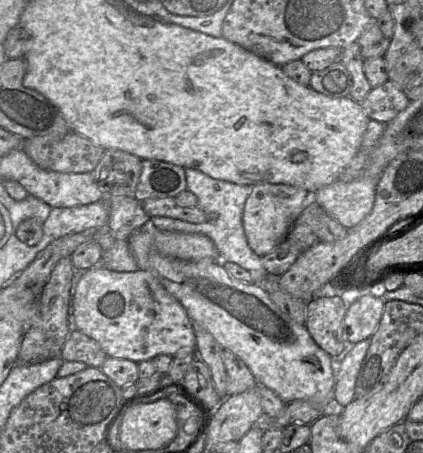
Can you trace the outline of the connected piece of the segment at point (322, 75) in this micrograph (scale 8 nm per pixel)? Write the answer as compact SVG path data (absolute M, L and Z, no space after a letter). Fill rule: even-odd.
M337 62L324 70L312 72L309 87L331 98L349 97L352 76L341 62Z

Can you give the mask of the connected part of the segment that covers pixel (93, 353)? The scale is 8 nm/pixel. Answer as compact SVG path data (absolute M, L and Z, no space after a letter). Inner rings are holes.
M74 329L69 332L59 357L64 361L83 362L100 369L108 355L98 342Z

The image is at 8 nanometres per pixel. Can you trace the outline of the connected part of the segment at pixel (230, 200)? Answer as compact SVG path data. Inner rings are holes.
M185 168L185 177L188 191L198 199L197 207L202 209L208 220L204 223L190 223L170 217L152 217L151 224L158 230L180 233L194 233L209 237L219 252L219 262L233 262L248 270L254 279L254 284L261 284L267 277L262 257L250 248L243 228L242 216L245 203L253 186L239 185L223 180L214 179L199 170Z

